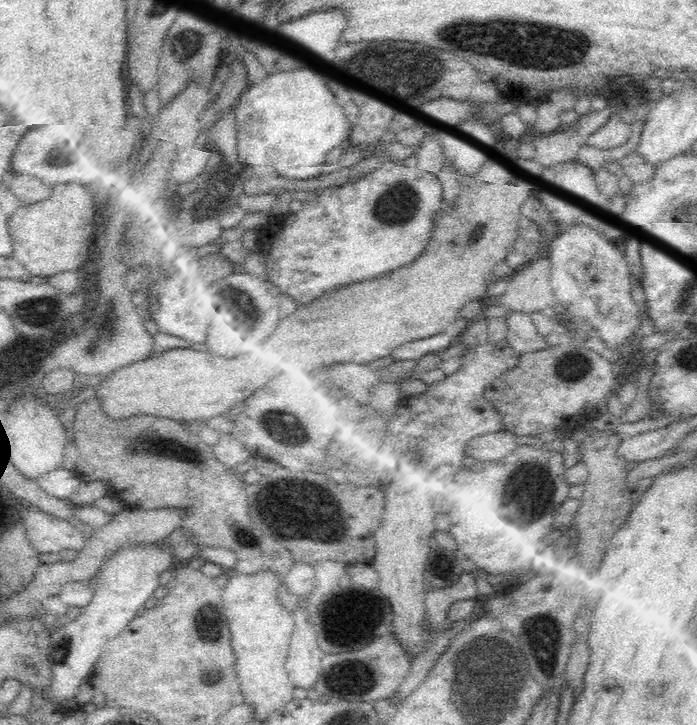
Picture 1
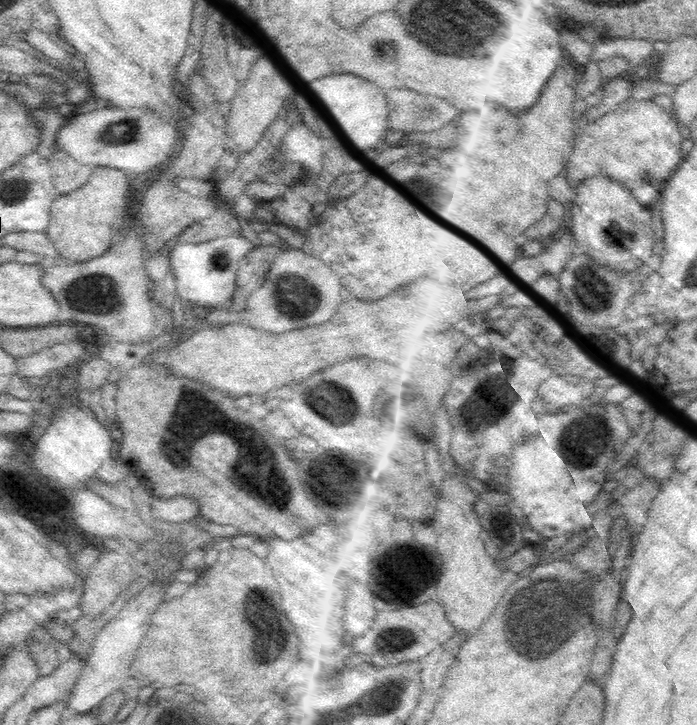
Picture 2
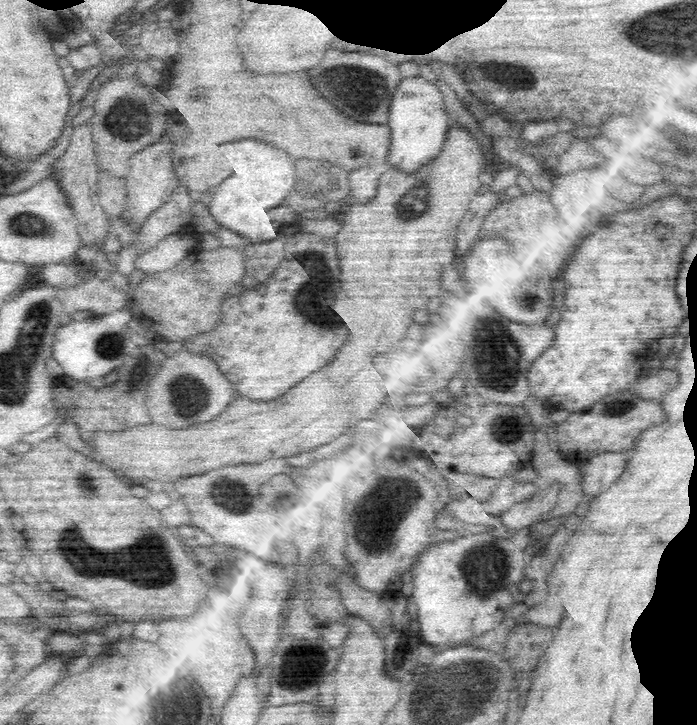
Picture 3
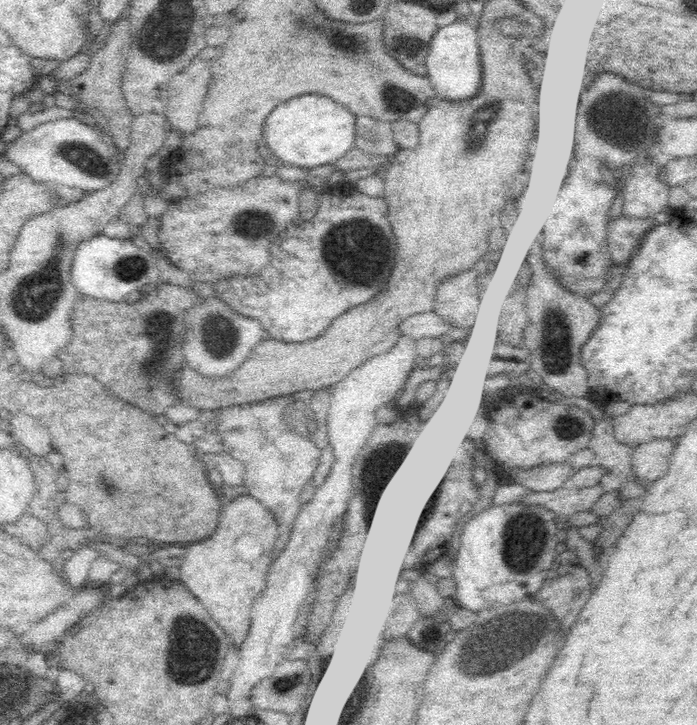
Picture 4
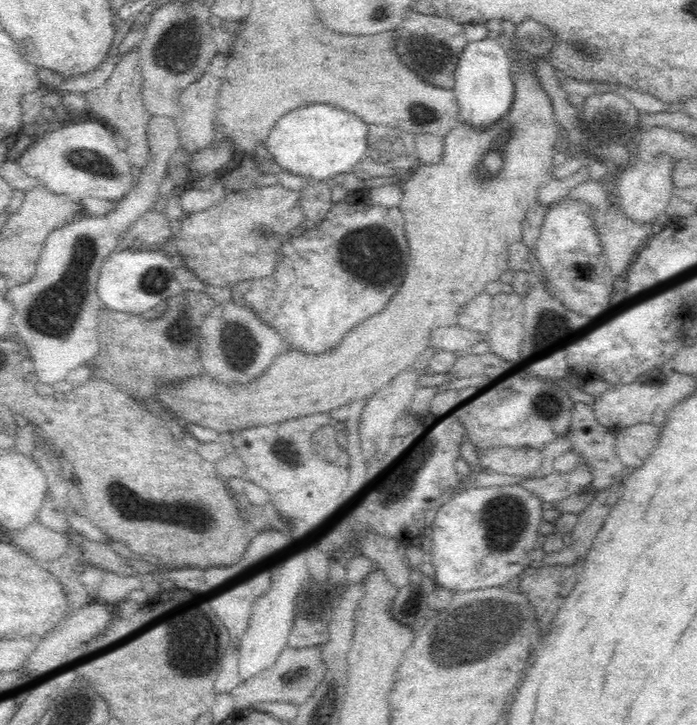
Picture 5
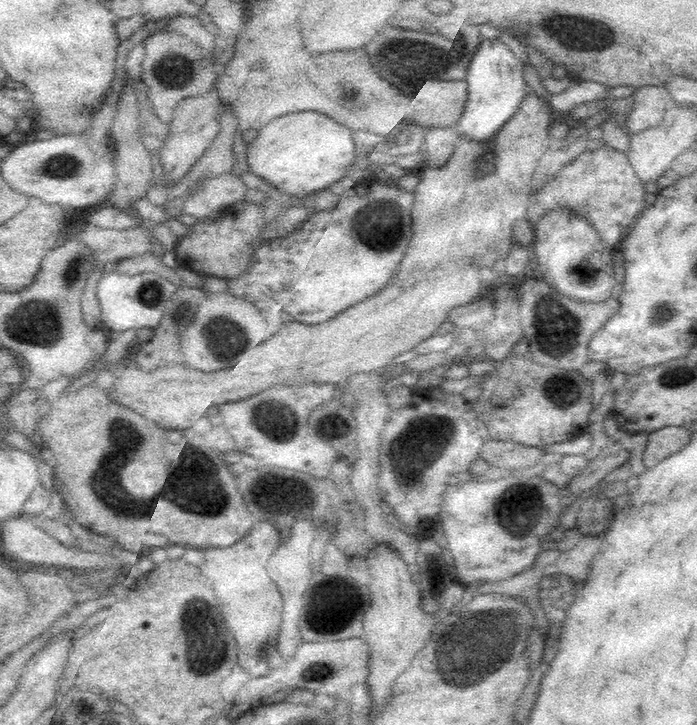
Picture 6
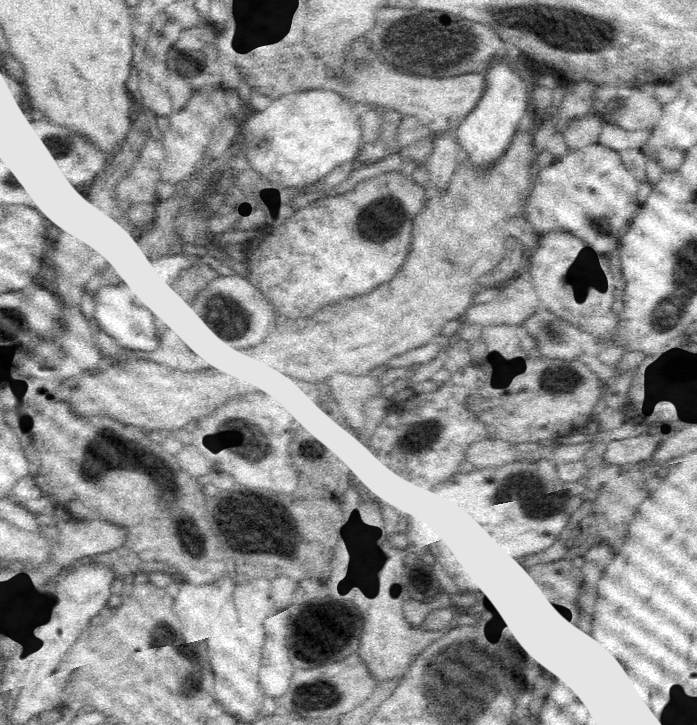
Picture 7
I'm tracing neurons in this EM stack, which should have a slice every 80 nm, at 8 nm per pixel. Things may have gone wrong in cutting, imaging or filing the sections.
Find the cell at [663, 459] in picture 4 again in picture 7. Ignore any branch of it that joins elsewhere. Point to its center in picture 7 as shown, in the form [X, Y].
[694, 437]

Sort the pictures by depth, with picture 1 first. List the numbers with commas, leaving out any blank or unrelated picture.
1, 7, 2, 6, 3, 5, 4

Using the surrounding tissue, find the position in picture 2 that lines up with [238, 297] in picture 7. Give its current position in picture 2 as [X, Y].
[305, 274]

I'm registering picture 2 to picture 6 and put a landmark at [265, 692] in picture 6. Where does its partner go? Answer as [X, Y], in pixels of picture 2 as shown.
[332, 663]

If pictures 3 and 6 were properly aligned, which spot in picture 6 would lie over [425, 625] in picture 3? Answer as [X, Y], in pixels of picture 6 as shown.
[456, 568]

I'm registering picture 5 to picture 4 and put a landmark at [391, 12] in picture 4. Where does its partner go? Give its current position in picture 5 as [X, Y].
[412, 21]

